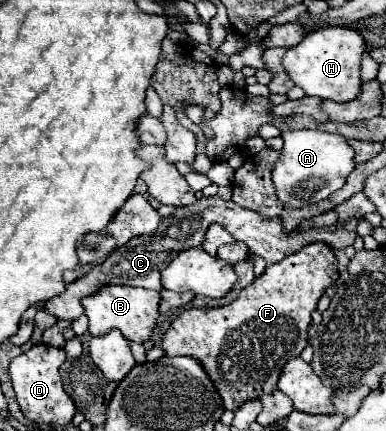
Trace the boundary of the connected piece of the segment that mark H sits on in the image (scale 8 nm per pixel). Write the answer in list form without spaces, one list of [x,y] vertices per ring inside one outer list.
[[[327,26],[315,32],[309,32],[301,44],[289,48],[281,60],[285,72],[303,88],[307,96],[319,96],[333,102],[349,102],[357,96],[361,88],[359,68],[361,54],[365,52],[365,40],[359,32],[341,26]]]

